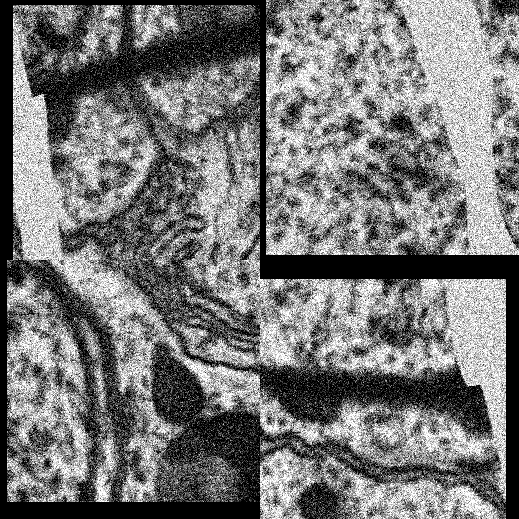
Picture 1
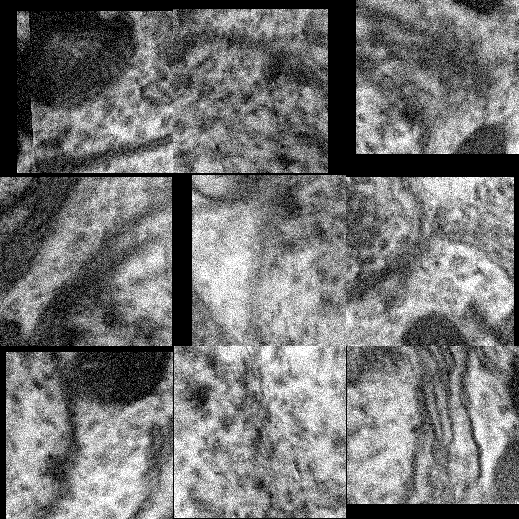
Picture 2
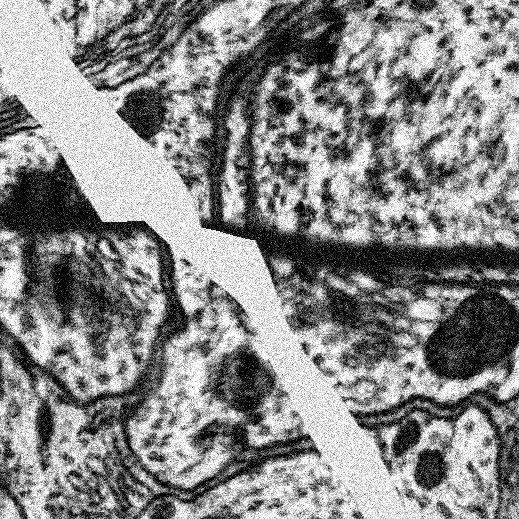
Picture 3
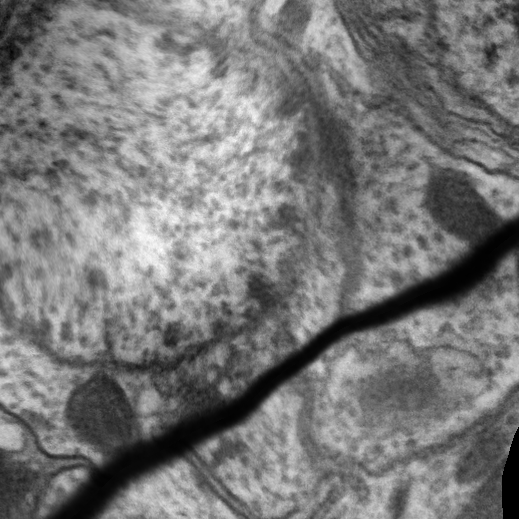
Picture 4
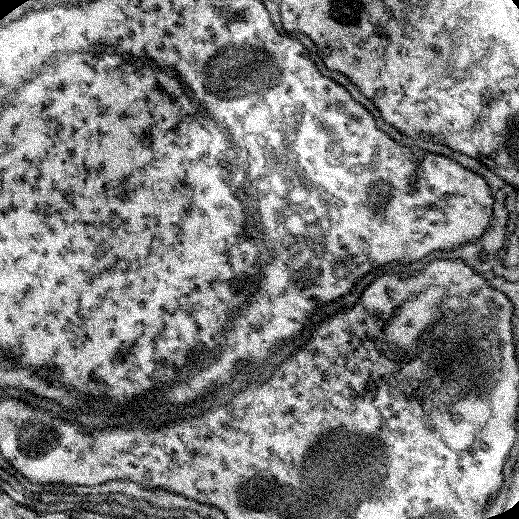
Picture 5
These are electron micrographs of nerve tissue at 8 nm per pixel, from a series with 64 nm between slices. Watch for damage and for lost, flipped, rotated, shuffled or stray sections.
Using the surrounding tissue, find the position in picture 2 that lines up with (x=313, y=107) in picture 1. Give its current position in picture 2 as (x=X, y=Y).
(x=198, y=488)

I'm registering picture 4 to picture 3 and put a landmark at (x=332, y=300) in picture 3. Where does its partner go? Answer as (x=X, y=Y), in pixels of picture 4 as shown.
(x=214, y=394)

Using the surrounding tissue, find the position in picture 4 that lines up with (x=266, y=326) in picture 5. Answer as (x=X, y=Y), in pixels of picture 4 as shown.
(x=304, y=293)

